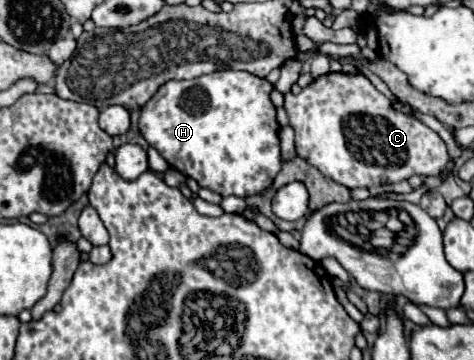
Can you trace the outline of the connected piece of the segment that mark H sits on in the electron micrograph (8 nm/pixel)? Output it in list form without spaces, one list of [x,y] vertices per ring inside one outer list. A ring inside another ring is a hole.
[[[215,70],[195,80],[171,80],[165,82],[145,104],[139,118],[139,130],[149,146],[153,146],[171,168],[197,180],[201,188],[209,188],[221,196],[235,194],[247,198],[261,194],[271,186],[273,178],[281,170],[279,124],[275,106],[269,100],[271,88],[273,86],[267,80],[243,70]]]

